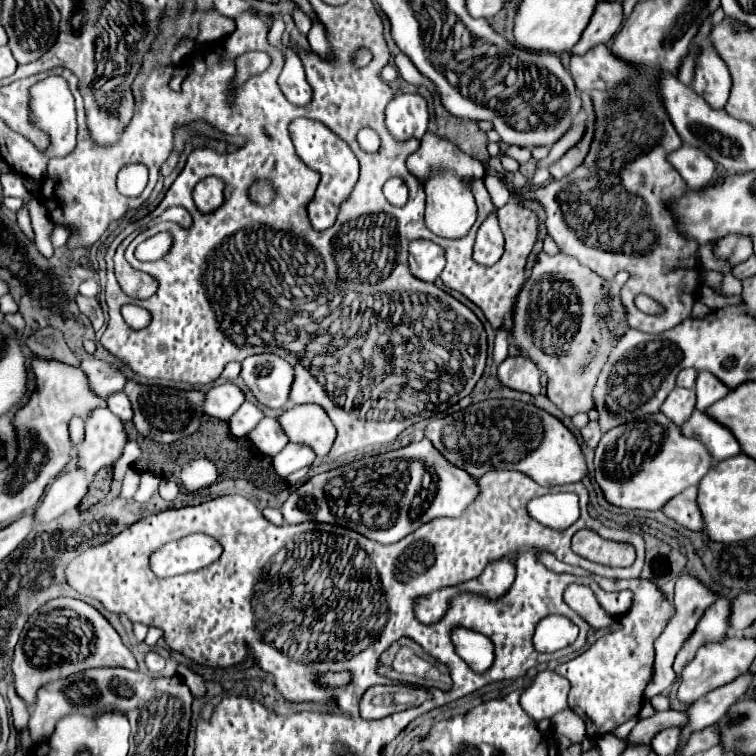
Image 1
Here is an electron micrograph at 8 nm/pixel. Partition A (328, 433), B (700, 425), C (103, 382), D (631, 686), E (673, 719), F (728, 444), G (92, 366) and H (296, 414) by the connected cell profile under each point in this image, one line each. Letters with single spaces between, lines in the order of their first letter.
A H
B F
C G
D
E

